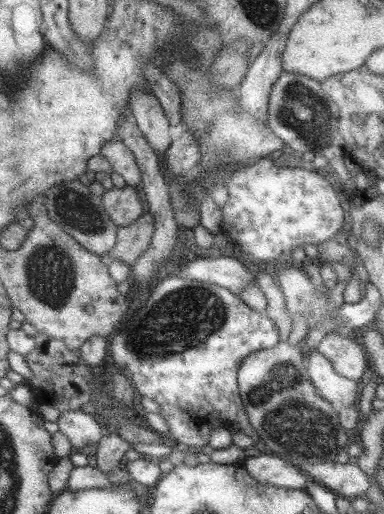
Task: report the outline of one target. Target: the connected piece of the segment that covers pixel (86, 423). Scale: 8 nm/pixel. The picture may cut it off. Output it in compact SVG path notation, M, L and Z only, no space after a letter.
M81 410L60 412L56 423L58 431L64 434L71 447L77 450L87 444L98 443L105 432L105 428L94 414L87 414Z

